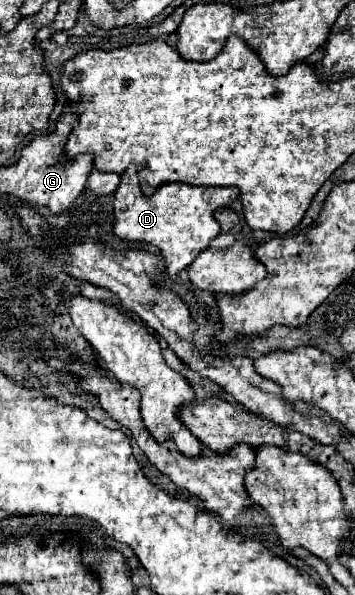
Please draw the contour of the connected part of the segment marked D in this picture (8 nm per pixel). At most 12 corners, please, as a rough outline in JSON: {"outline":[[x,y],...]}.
{"outline":[[130,165],[114,197],[114,235],[158,247],[186,269],[218,235],[214,211],[238,187],[140,189]]}

